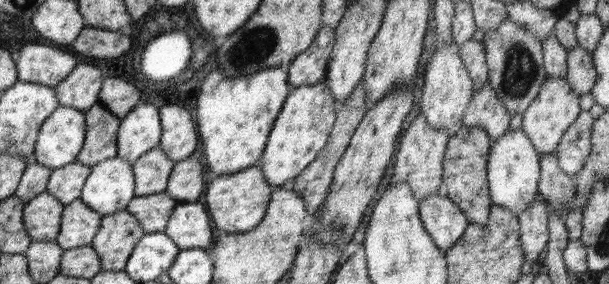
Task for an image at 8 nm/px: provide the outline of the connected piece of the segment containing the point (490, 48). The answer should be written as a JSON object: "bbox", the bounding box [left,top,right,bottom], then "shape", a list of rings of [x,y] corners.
{"bbox":[483,18,549,116],"shape":[[[505,18],[502,22],[497,31],[485,33],[483,39],[486,64],[490,69],[488,81],[499,100],[503,101],[510,116],[515,113],[523,115],[539,95],[543,80],[549,77],[544,68],[542,43],[537,41],[535,35],[529,33],[527,29],[517,27],[510,18]]]}

